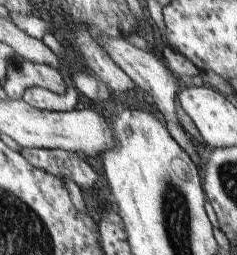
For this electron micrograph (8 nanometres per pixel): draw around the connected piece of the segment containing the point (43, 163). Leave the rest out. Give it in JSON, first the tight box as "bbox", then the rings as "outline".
{"bbox":[23,148,95,189],"outline":[[[24,148],[23,154],[33,166],[57,175],[61,180],[62,176],[69,176],[81,189],[89,188],[95,182],[95,170],[77,153],[63,149]]]}

